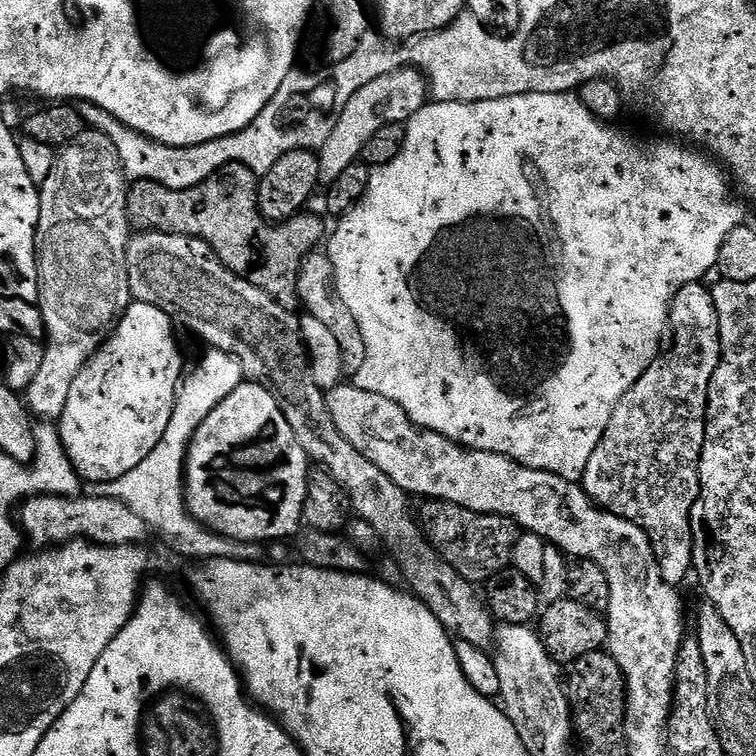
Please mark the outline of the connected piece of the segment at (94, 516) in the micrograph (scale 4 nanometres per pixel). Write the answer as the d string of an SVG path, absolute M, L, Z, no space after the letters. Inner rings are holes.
M84 494L79 498L70 496L29 496L27 500L19 505L18 524L27 539L29 536L34 543L40 544L36 546L63 546L69 542L79 540L109 548L116 548L120 544L140 546L145 543L143 540L150 536L148 524L142 522L142 518L138 518L138 514L134 514L134 510L130 510L130 506L126 506L117 500L98 498L91 494Z

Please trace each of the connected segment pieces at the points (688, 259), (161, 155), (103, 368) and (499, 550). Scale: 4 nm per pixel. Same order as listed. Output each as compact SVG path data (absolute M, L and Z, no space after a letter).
M531 92L510 98L494 98L469 104L466 102L442 102L441 104L428 102L424 108L418 110L407 120L406 127L408 130L406 142L402 146L398 158L394 158L394 162L386 162L381 168L371 169L372 177L370 186L366 186L366 194L352 209L335 221L336 229L333 232L331 229L330 239L327 241L329 244L326 244L328 257L334 266L336 289L342 302L346 302L350 314L354 314L354 322L358 322L364 339L364 361L360 363L359 368L355 369L354 382L362 390L370 390L370 394L382 394L382 398L390 398L390 402L402 406L402 410L406 410L406 414L416 423L417 428L425 432L442 434L447 440L453 440L462 448L474 448L477 452L497 452L503 456L509 456L519 464L526 465L527 468L546 470L550 474L558 474L567 480L583 481L584 471L590 462L590 454L594 454L598 442L602 442L602 434L606 430L606 422L610 420L610 414L614 412L614 406L618 406L622 394L626 394L626 390L630 390L630 386L634 386L634 382L638 382L638 378L642 378L642 374L650 366L652 359L660 352L660 341L663 340L668 327L668 309L672 306L673 298L678 294L678 290L682 290L682 286L701 283L705 279L703 276L716 268L718 254L722 250L722 242L726 242L726 234L730 234L730 230L739 228L745 223L745 201L734 191L725 169L715 159L705 155L703 151L692 146L685 146L672 138L656 140L653 144L639 144L638 141L623 136L616 126L590 114L590 110L586 110L586 106L580 101L576 92L559 92L558 94Z
M361 43L352 49L349 56L337 59L328 77L319 76L316 72L293 70L282 86L278 86L278 94L274 94L274 98L264 105L262 114L254 118L254 122L240 132L205 144L189 148L166 146L109 119L106 131L114 142L116 158L125 177L132 182L149 180L174 190L186 190L206 182L228 164L244 164L252 172L263 174L274 166L274 162L278 162L278 158L282 158L282 154L296 148L318 150L334 130L346 102L357 94L360 87L394 68L390 53L383 52L376 44L368 43Z
M129 303L112 335L85 364L78 378L74 378L64 413L58 418L58 427L62 446L81 481L89 485L109 484L122 478L122 474L130 474L130 470L134 470L134 466L138 466L138 462L142 462L142 458L158 446L162 434L166 434L182 379L180 348L176 345L176 332L172 324L173 317L158 306Z
M443 502L425 503L425 508L418 512L420 527L424 534L424 539L436 547L442 559L454 570L461 572L464 577L473 582L487 582L495 572L502 572L509 567L512 559L512 547L516 544L518 535L517 525L505 516L491 516L481 512L471 512L457 504L445 504Z

